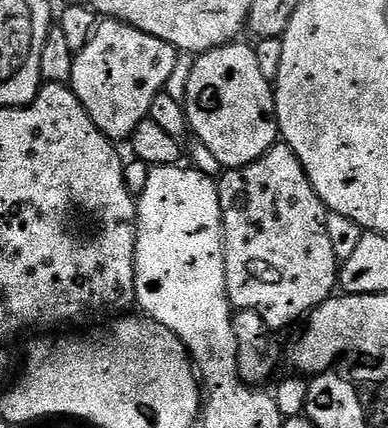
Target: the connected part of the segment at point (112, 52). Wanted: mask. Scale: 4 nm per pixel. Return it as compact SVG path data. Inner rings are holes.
M104 18L97 23L92 37L88 39L88 45L75 53L70 87L100 133L113 142L127 141L133 130L149 119L154 98L167 89L170 74L174 74L177 55L176 48L162 42L162 38L154 38L122 20Z

